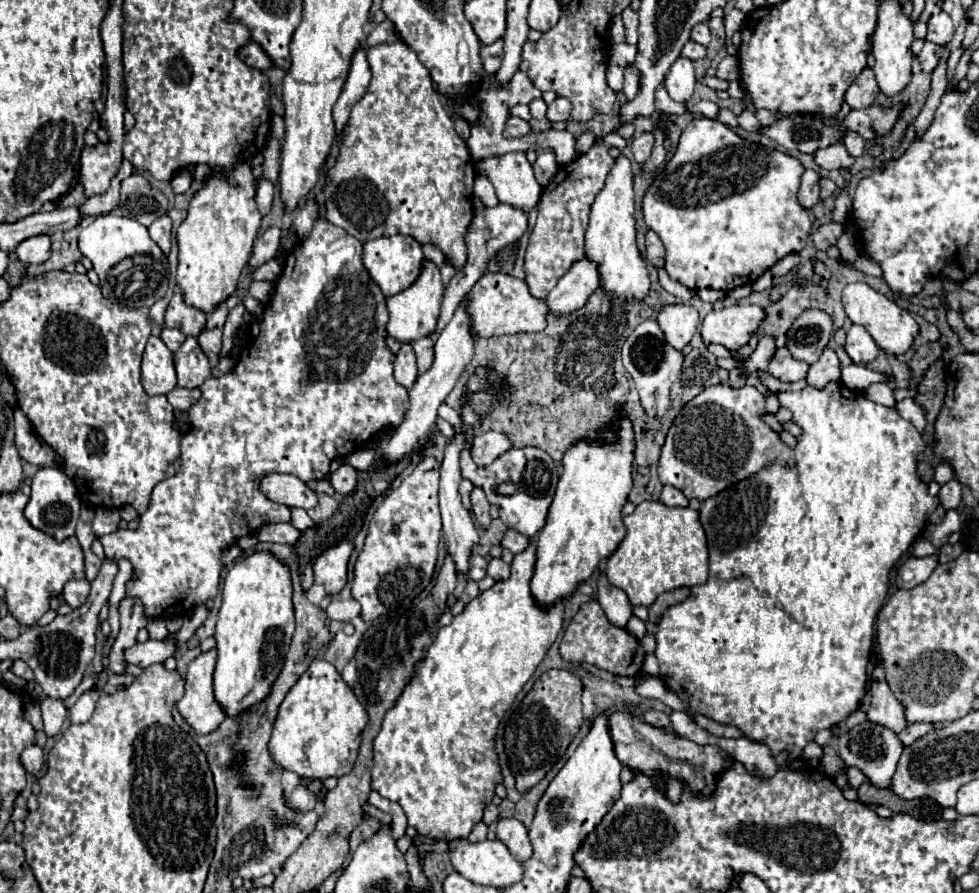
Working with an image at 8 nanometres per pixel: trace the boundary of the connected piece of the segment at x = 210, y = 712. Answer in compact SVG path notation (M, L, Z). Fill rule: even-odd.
M216 650L200 654L190 662L184 678L184 696L176 704L182 718L194 728L196 734L214 732L226 718L220 704L214 700L212 674L214 674Z

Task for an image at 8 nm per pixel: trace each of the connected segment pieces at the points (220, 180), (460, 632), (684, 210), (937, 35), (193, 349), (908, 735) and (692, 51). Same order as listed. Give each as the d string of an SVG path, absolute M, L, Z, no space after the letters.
M236 162L222 176L210 176L192 196L188 216L176 234L180 248L176 282L190 306L212 312L224 298L236 292L240 272L248 264L262 222L254 196L256 178L248 162Z
M532 540L524 554L514 556L508 580L496 582L490 590L480 592L466 604L462 614L454 616L450 626L438 630L424 662L416 666L416 678L408 684L408 690L400 694L400 702L388 710L380 734L374 738L370 786L390 802L398 802L406 812L408 824L422 836L446 842L468 838L472 828L482 820L484 808L496 796L496 786L502 784L502 770L496 754L498 724L522 686L534 676L562 628L564 602L556 602L552 608L544 610L532 600L530 578L534 560L536 550Z
M698 118L688 124L666 168L656 174L644 194L642 212L646 226L654 230L666 248L666 272L690 290L716 288L730 292L742 284L754 284L768 268L792 252L800 252L812 230L808 212L796 202L802 164L778 150L750 144L718 120Z
M936 10L928 20L926 40L942 46L942 44L948 44L952 40L952 34L954 34L954 26L952 26L950 16L944 10Z
M186 338L178 352L174 352L174 366L178 374L178 386L182 388L198 388L210 376L210 362L196 338Z
M916 722L916 724L908 724L900 734L898 734L898 738L902 740L902 744L904 746L910 746L912 742L916 742L918 738L922 738L922 736L926 736L928 732L932 732L932 730L936 730L940 724L930 724L930 722Z
M686 42L686 46L682 48L682 56L690 58L690 60L700 60L700 58L706 58L706 46L700 46L698 42Z

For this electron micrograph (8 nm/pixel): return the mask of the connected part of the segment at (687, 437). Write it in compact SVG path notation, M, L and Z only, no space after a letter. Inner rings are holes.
M752 386L704 388L680 410L668 430L658 464L660 482L682 490L686 498L706 500L770 462L790 466L794 462L792 448L782 444L778 434L760 420L760 414L764 414L764 396Z

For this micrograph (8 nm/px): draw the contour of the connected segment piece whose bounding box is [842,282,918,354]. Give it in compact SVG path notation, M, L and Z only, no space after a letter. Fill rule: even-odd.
M864 282L848 284L844 288L844 294L842 294L842 304L844 304L846 316L854 324L864 326L868 330L868 334L874 338L874 342L888 354L902 354L902 352L906 352L912 346L914 336L918 334L918 324L914 322L914 318L910 316L910 312L906 308L900 308L894 300L886 298L884 294L876 292L874 288L870 288Z

